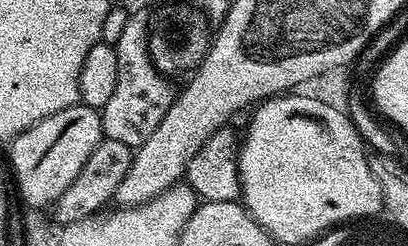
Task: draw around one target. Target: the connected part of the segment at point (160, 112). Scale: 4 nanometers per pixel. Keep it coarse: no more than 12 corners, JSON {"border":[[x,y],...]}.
{"border":[[131,16],[116,44],[119,77],[101,133],[134,148],[167,116],[175,86]]}

